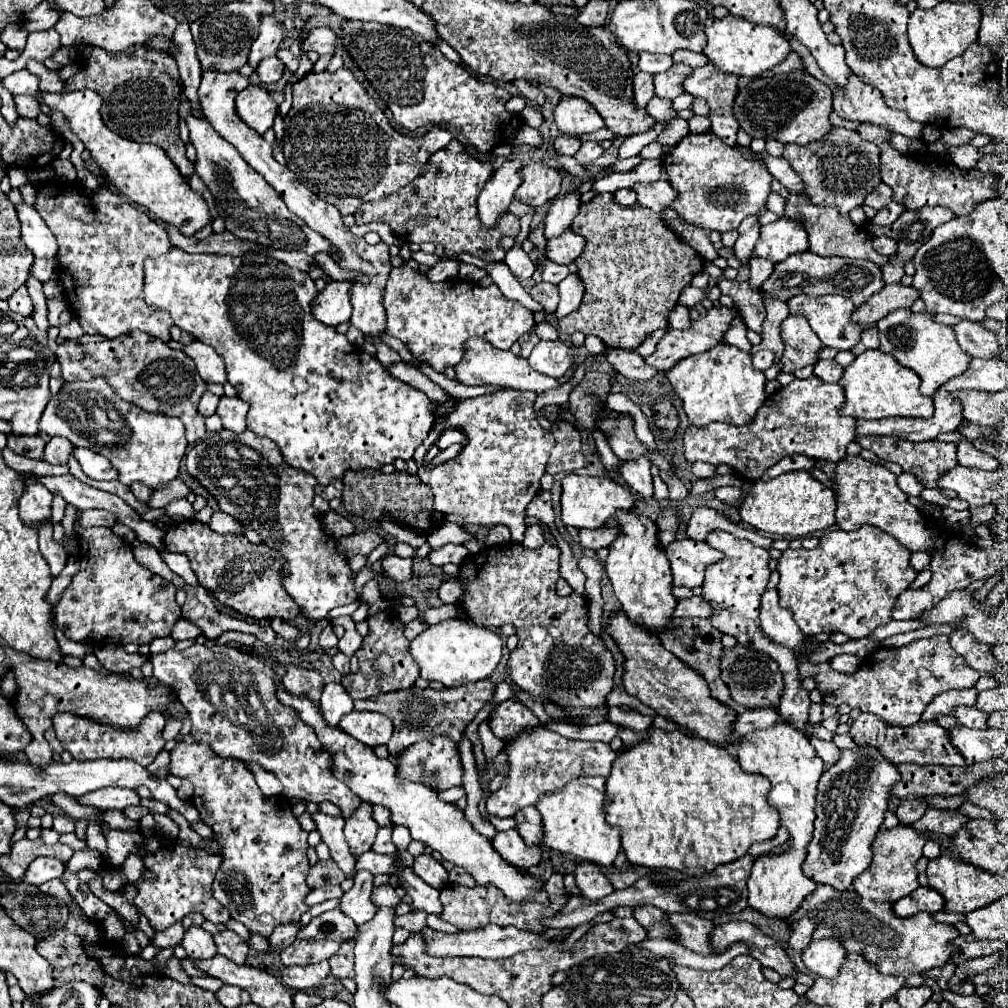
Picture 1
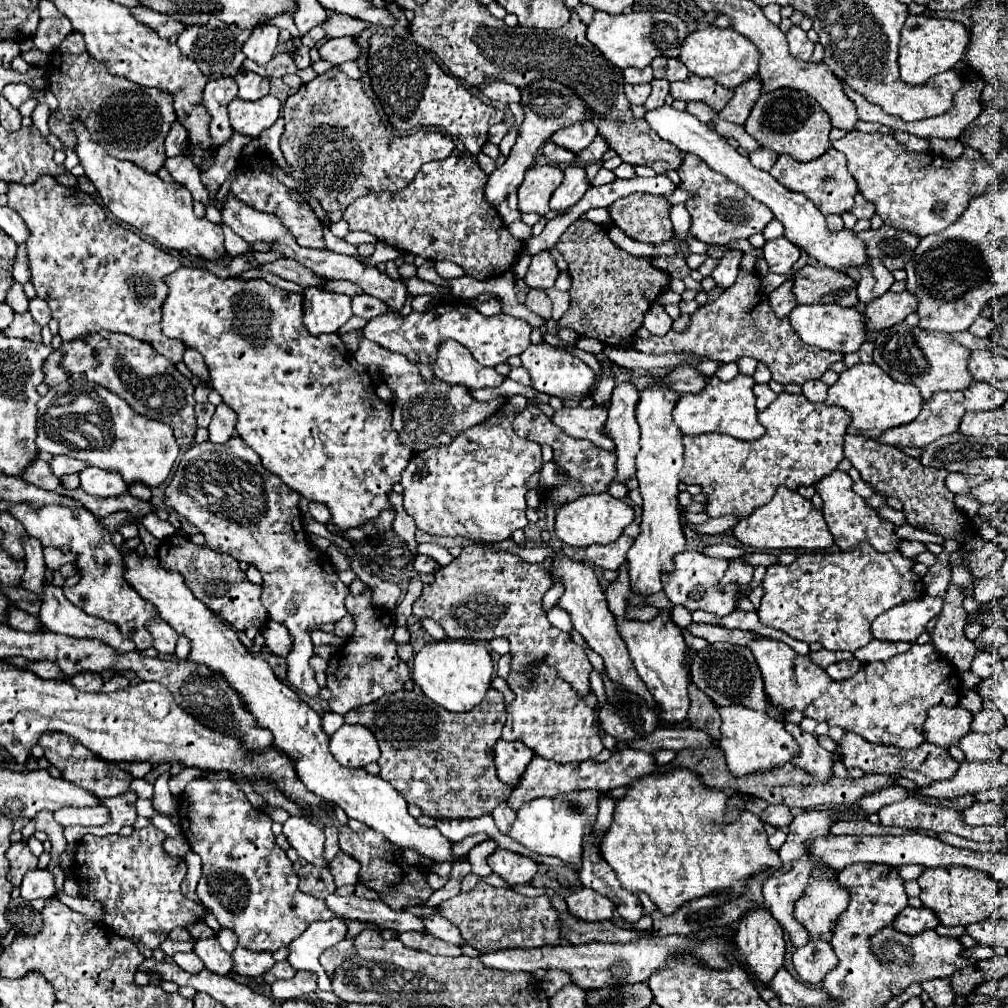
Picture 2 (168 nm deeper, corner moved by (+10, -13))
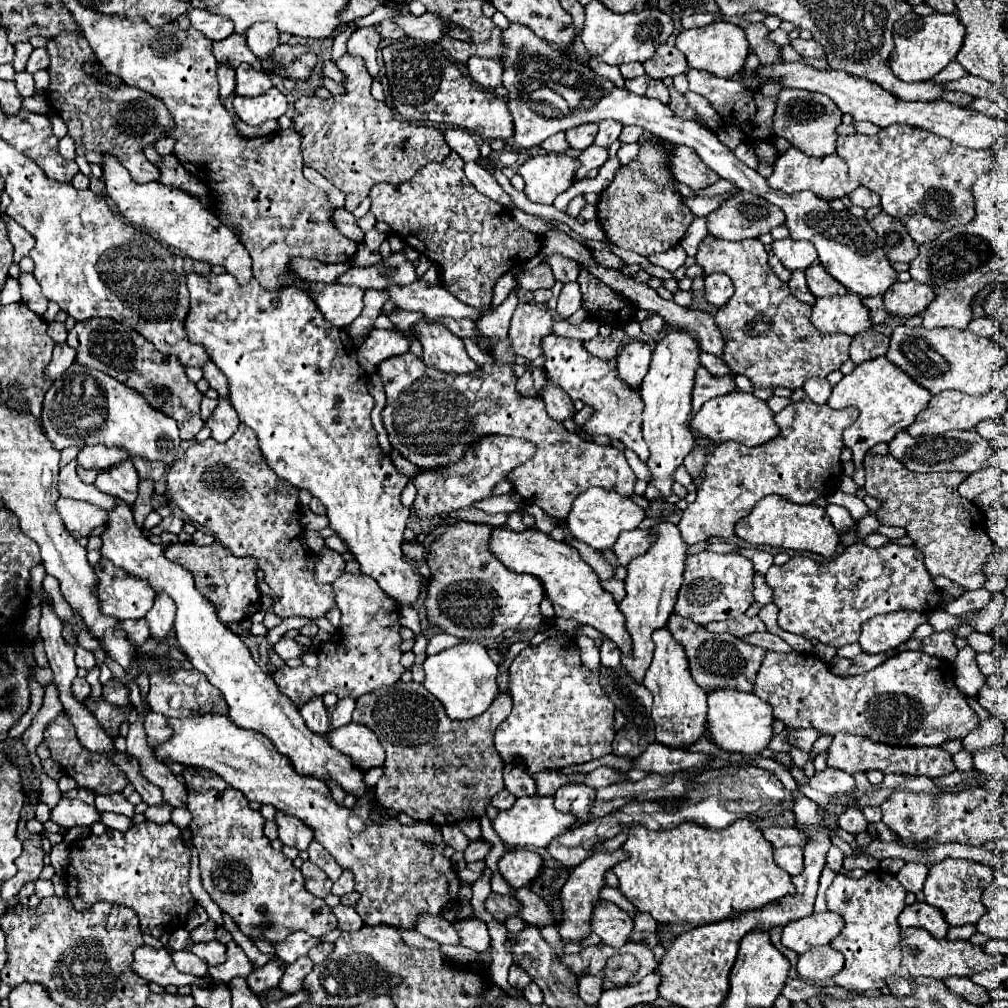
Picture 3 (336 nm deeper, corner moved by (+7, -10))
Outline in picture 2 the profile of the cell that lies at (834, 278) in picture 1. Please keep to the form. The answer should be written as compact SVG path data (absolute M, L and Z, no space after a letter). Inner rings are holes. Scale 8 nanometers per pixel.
M805 265L791 275L795 287L791 289L799 305L813 303L835 303L843 307L857 307L857 281L847 273L823 267Z

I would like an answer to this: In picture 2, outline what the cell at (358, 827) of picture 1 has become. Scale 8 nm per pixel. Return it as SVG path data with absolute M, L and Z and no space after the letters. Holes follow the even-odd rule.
M339 851L339 855L335 855L335 859L329 863L329 871L335 877L335 885L355 885L357 875L359 875L359 863L355 863L355 859L351 859L351 855L343 855L343 851Z

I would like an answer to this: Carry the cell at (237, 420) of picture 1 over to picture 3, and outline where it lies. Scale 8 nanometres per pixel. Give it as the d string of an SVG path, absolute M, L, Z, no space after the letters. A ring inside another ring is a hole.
M220 400L216 410L206 420L206 426L212 430L212 438L218 442L226 442L236 432L238 424L238 414L228 400Z

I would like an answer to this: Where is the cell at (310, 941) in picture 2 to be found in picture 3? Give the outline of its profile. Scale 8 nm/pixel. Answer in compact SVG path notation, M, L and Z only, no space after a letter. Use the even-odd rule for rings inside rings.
M294 932L290 936L286 936L286 940L272 944L276 950L276 956L284 962L294 962L298 956L306 956L310 952L310 948L318 946L318 938L308 936L306 932Z

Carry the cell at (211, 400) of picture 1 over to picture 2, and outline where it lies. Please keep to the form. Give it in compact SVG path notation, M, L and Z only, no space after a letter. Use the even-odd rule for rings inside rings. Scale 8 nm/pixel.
M197 403L197 405L195 405L197 427L207 427L209 421L211 421L213 411L215 411L215 405L211 405L211 403Z

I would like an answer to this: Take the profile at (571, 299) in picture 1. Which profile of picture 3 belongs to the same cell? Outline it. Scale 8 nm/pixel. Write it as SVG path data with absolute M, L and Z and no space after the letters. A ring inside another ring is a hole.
M552 254L548 258L548 264L550 264L556 280L560 280L564 284L566 282L576 282L576 278L580 274L580 264L576 260L572 260L572 258L562 256L562 254Z

